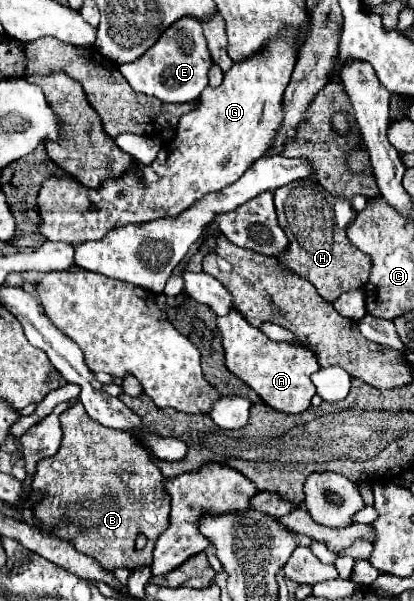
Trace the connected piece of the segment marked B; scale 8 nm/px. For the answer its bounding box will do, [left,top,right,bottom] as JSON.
[31,403,171,571]

